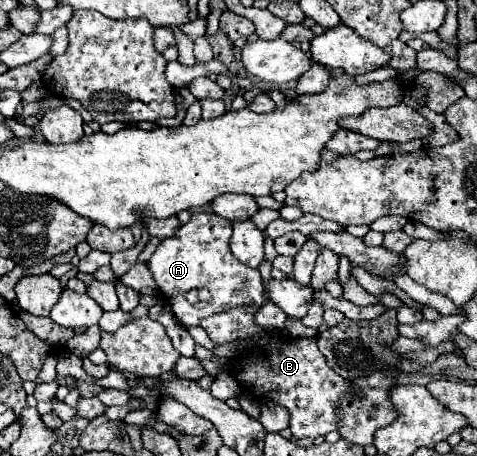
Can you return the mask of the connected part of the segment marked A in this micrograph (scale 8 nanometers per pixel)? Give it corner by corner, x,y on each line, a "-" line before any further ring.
195,213
177,235
163,239
149,259
149,269
175,317
185,327
197,327
201,319
235,307
261,309
267,299
257,269
241,265
229,251
231,221
215,213

